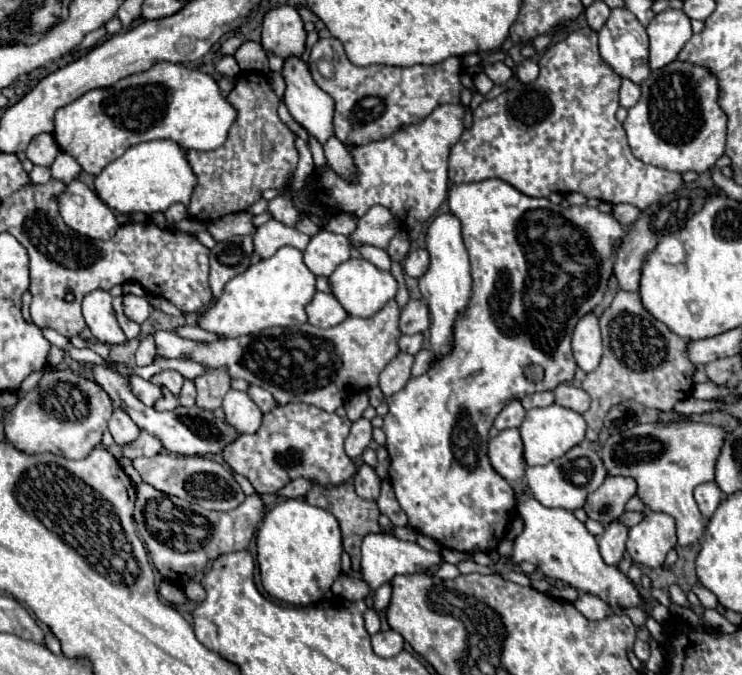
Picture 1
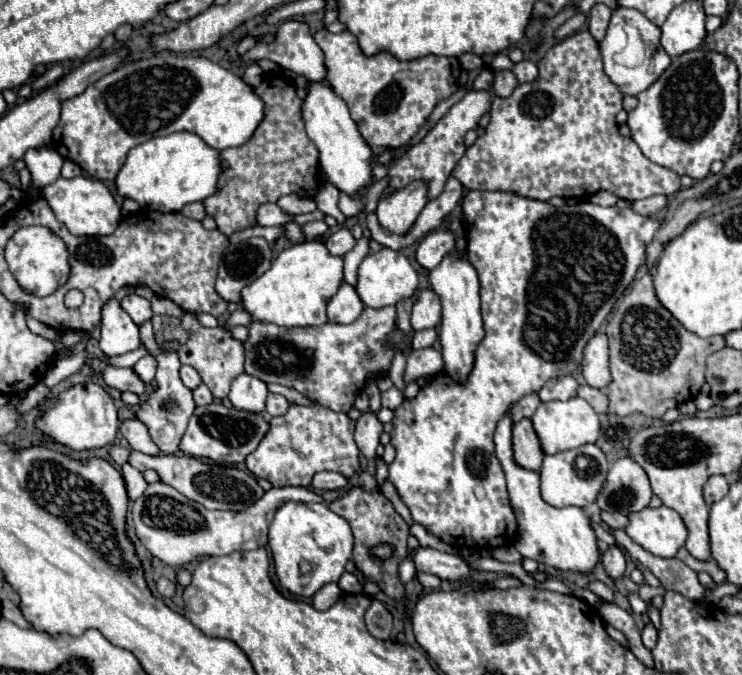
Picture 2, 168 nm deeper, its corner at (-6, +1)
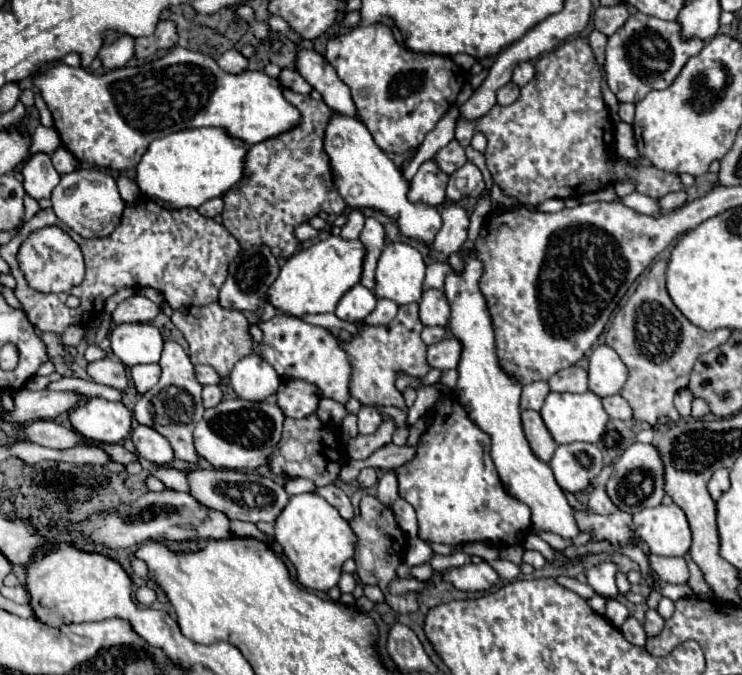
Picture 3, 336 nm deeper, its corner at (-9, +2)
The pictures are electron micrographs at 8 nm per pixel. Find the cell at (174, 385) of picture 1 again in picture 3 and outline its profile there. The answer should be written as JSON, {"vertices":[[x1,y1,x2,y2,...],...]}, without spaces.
{"vertices":[[196,365,194,367,194,375,196,375,200,385,218,385,220,383,218,373,212,367,208,367,208,365]]}

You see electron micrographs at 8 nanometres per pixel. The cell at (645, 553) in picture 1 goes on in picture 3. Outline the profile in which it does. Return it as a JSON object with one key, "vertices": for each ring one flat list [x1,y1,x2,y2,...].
{"vertices":[[678,505,642,509,632,515,632,531,648,543,652,553,664,557,682,557,692,543,686,515]]}

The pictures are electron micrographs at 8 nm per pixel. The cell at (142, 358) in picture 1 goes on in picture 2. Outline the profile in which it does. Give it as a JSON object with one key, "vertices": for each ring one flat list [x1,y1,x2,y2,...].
{"vertices":[[143,356,135,366,133,366,133,370,135,370,135,374,149,386,151,382,153,382,153,378,155,378,155,368,157,368,157,364,155,364,155,360,151,360,151,356]]}

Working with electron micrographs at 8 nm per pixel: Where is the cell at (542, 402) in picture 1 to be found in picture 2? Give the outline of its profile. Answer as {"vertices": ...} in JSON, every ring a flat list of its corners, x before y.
{"vertices":[[561,376,561,378,551,378,541,390,539,396,543,402,549,400,569,400,577,394,577,380,573,376]]}

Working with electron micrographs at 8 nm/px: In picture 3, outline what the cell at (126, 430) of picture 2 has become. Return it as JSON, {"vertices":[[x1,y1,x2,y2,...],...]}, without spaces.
{"vertices":[[136,425,132,429,132,443,136,447,136,453,156,465,168,465,174,459,172,447,166,437,162,437,158,431,146,425]]}

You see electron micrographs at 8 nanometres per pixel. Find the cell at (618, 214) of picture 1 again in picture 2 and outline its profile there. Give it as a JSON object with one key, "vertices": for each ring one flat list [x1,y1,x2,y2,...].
{"vertices":[[651,196,651,198,645,198,645,200,637,200,633,202,633,210,639,212,641,216,653,216,653,214,659,214,665,206,667,206,667,196]]}

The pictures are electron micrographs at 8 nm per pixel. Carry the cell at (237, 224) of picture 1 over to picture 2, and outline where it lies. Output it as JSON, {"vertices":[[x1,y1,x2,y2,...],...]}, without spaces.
{"vertices":[[263,204,257,212,259,226,281,226,281,224,289,224,289,222,295,222,295,216,287,214,277,204]]}

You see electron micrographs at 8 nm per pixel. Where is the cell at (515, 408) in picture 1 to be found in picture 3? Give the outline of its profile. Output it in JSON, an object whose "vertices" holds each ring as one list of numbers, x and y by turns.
{"vertices":[[536,381,536,383,530,383,530,385,524,385,522,387,522,399,520,399,520,409,526,411,526,409,532,409,532,411,540,411,542,409,542,403,548,395,548,383,546,381]]}

